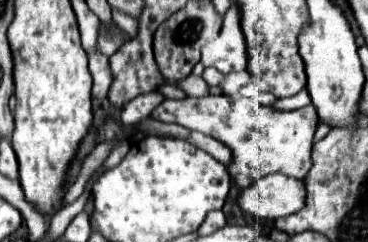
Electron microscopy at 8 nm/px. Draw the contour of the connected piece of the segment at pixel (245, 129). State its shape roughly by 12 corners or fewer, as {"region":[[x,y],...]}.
{"region":[[164,99],[150,117],[234,149],[240,191],[312,167],[314,105]]}

